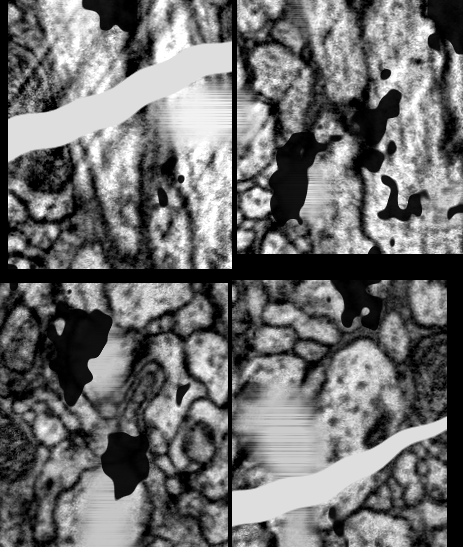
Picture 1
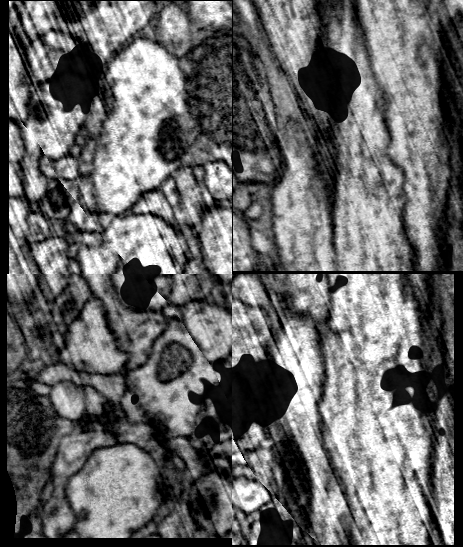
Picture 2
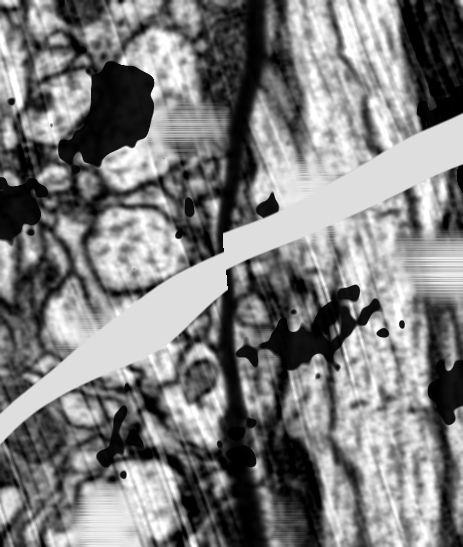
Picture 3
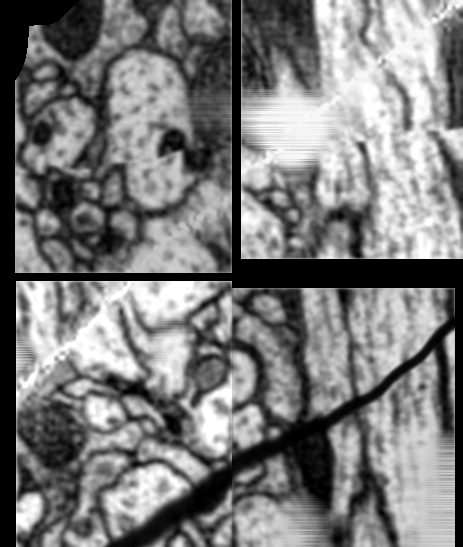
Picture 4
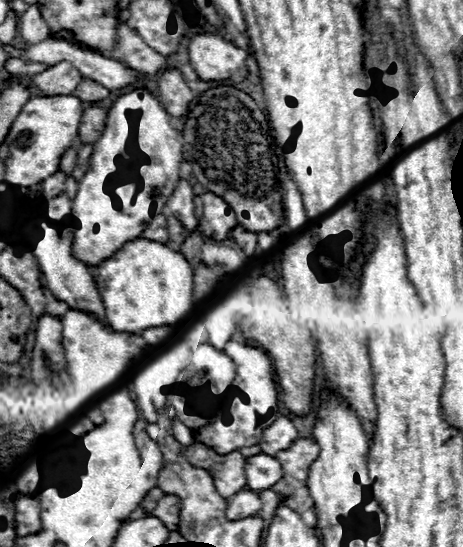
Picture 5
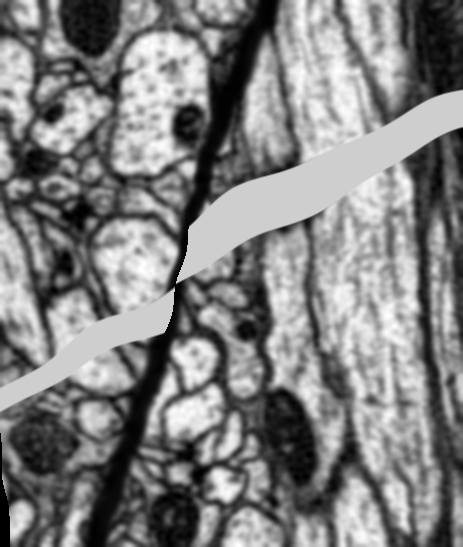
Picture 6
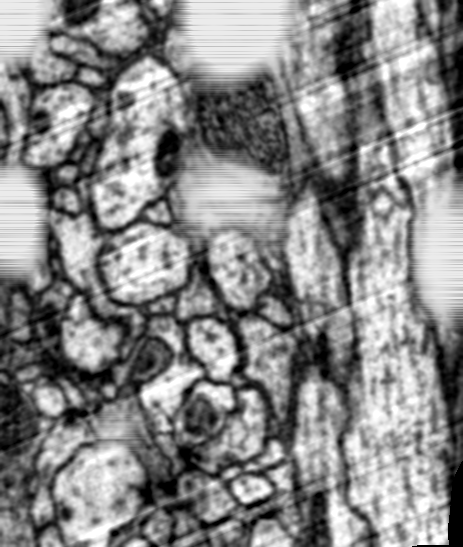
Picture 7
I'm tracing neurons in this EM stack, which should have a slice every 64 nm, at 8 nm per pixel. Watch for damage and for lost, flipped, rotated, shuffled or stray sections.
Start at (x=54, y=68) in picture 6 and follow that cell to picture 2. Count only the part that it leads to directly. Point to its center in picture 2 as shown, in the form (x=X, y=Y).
(x=55, y=39)

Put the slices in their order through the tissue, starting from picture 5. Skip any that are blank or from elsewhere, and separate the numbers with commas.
5, 1, 7, 2, 3, 4, 6

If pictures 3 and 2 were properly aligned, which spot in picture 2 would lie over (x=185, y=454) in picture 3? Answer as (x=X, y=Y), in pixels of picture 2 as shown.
(x=159, y=437)

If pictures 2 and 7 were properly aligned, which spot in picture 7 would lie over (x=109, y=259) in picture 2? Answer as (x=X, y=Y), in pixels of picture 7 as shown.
(x=91, y=247)

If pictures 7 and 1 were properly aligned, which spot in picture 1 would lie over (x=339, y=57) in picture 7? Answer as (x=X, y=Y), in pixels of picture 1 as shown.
(x=111, y=39)

